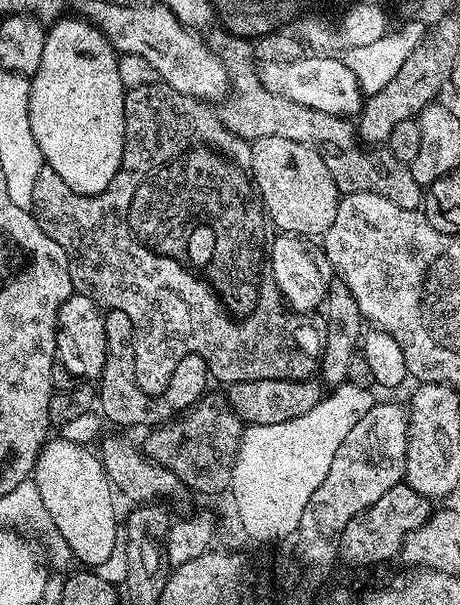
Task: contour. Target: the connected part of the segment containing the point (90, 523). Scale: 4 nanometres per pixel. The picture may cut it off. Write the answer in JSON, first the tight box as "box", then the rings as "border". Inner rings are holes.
{"box":[34,437,119,568],"border":[[[52,437],[46,441],[34,470],[39,492],[47,499],[48,515],[51,516],[56,530],[67,541],[74,559],[81,561],[87,568],[99,568],[118,551],[119,518],[115,516],[115,492],[112,482],[106,475],[100,457],[83,445],[65,438]]]}

